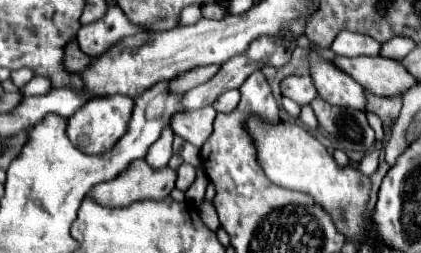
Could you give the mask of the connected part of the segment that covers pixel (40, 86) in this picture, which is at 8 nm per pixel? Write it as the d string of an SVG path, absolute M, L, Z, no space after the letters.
M33 77L27 85L23 88L23 95L27 97L35 97L35 95L47 95L51 89L51 85L45 81L45 79L39 79L39 77Z

